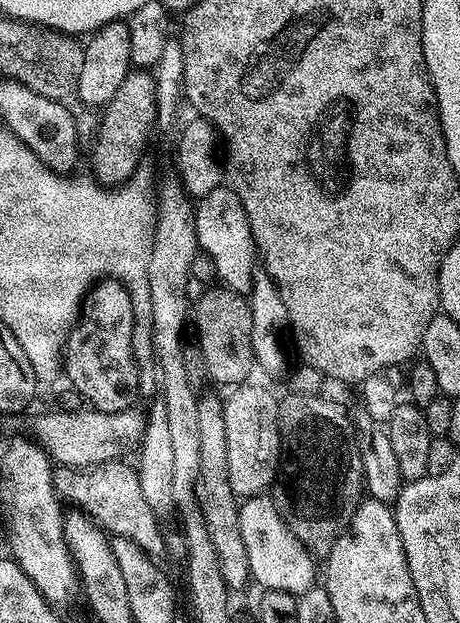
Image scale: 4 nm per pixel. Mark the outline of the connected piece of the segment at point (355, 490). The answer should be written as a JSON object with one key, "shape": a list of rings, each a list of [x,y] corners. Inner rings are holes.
{"shape":[[[287,393],[278,404],[278,427],[282,441],[282,460],[278,477],[268,493],[274,499],[276,512],[288,524],[290,531],[315,556],[325,556],[336,544],[340,535],[347,533],[356,508],[364,501],[366,481],[364,464],[360,456],[359,431],[354,431],[346,410],[338,402],[329,402],[326,396],[313,398]]]}

